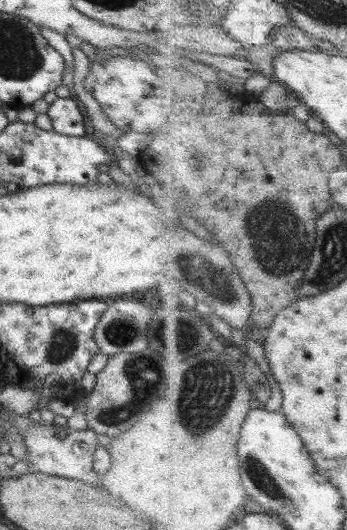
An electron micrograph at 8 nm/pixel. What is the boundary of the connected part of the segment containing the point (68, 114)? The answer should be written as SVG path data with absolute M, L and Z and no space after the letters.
M56 97L49 104L45 113L52 126L52 131L68 137L82 137L85 135L83 119L72 97Z

